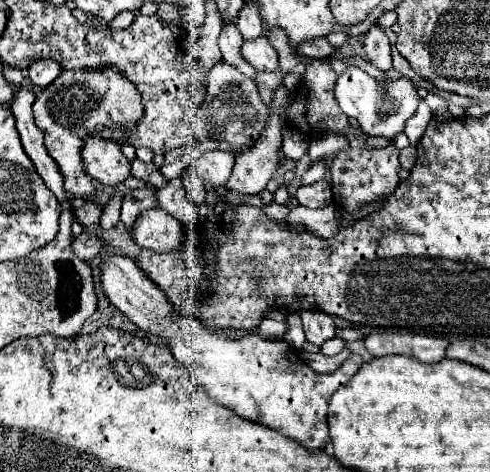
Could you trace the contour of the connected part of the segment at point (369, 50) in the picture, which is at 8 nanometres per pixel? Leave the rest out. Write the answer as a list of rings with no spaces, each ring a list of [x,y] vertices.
[[[373,25],[371,31],[365,35],[365,53],[369,63],[381,71],[391,69],[391,47],[381,27]]]

